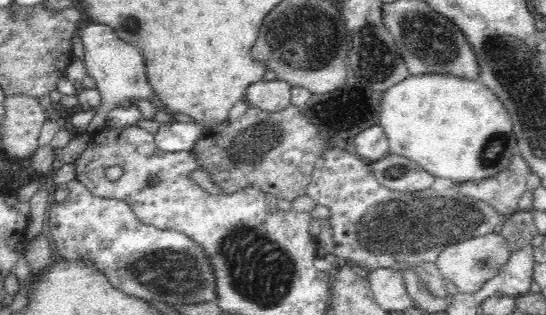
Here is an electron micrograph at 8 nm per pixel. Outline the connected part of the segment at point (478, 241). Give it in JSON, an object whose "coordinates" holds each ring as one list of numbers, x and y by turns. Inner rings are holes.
{"coordinates":[[497,229,488,234,475,235,464,242,450,243,437,254,434,261,448,282,454,283,460,291,472,294,494,278,500,268,502,270,511,254,507,239]]}

